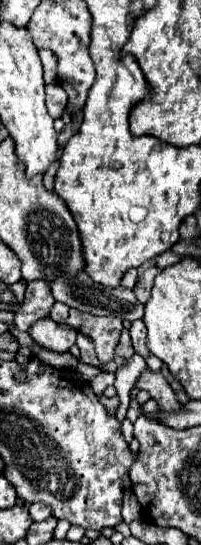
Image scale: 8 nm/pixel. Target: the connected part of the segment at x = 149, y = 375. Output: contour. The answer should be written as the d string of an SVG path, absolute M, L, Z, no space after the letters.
M146 369L140 375L140 379L136 381L136 387L138 389L146 389L152 395L152 399L156 399L156 403L158 403L158 407L162 411L178 413L182 409L182 403L176 399L172 387L168 385L168 381L160 373L154 373L154 371Z

